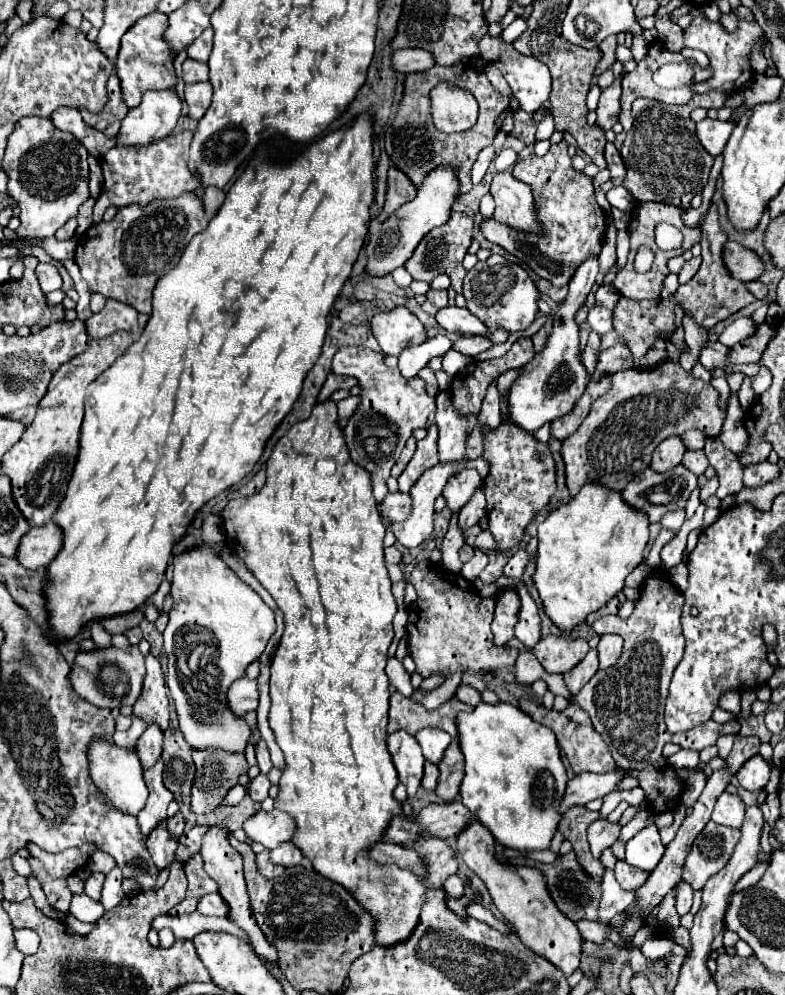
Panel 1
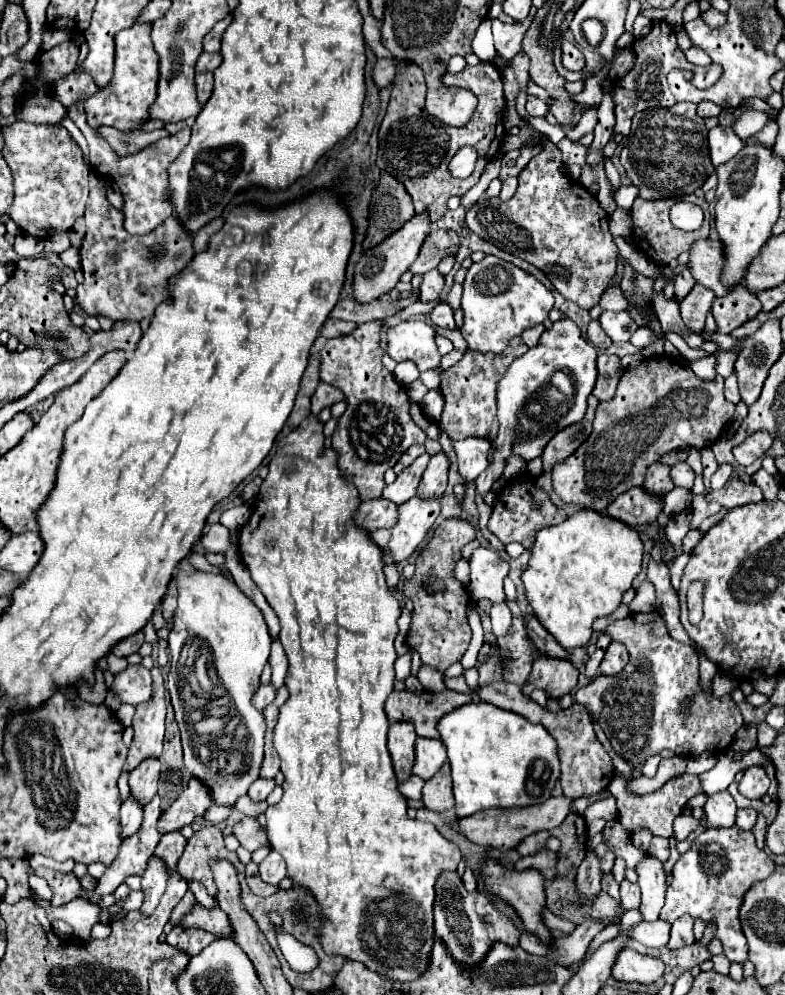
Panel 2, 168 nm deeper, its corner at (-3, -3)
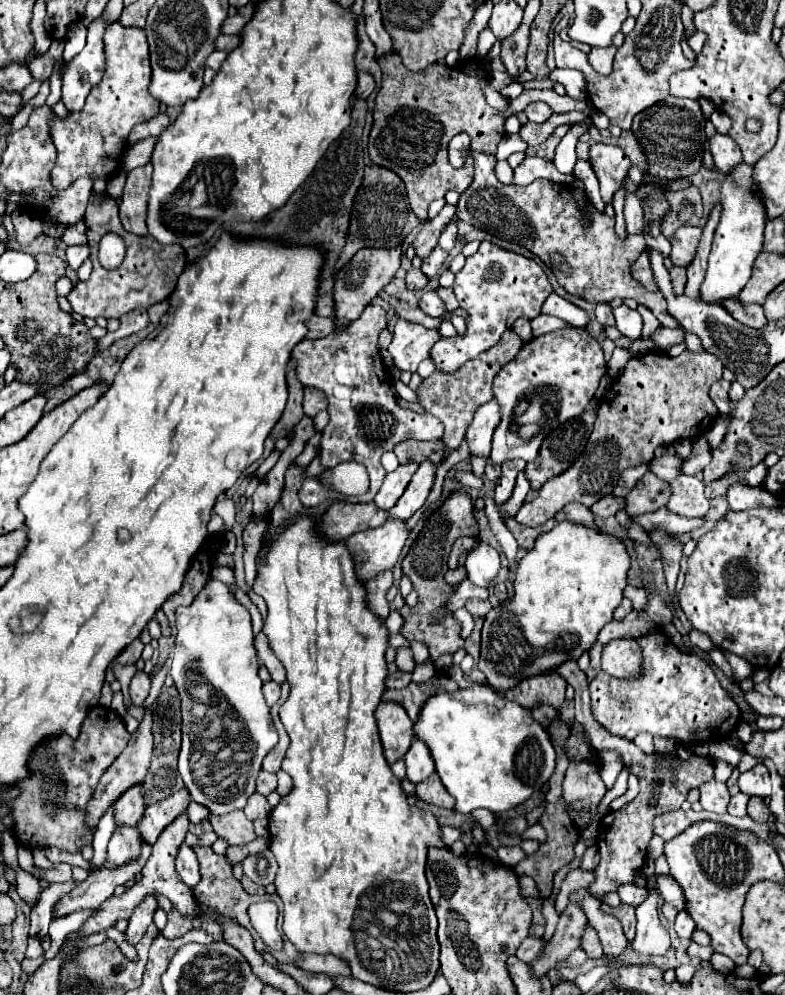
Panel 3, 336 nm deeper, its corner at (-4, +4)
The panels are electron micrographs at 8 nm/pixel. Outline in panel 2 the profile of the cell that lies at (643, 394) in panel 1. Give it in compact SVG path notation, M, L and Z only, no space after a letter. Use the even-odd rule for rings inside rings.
M668 357L642 359L638 365L622 373L616 395L610 401L602 401L598 405L590 437L572 457L552 469L552 487L564 503L574 503L584 509L594 509L602 513L606 505L618 495L632 487L640 487L646 469L668 451L690 447L704 449L716 443L726 429L732 413L734 405L724 399L724 379L720 375L714 381L702 381L692 373L690 367L682 367Z

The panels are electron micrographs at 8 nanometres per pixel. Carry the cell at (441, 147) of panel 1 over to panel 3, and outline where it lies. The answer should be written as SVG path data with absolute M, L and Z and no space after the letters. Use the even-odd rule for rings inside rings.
M395 50L383 54L379 60L381 60L379 66L383 70L383 82L381 82L381 90L379 90L377 98L375 98L375 108L373 108L375 122L373 122L371 136L369 136L369 156L371 156L373 164L379 164L379 166L385 166L385 168L393 170L405 182L409 204L411 204L415 216L421 218L421 220L427 220L429 204L435 198L443 198L449 190L457 190L461 194L473 182L473 158L467 158L465 166L459 168L459 170L453 168L449 164L449 160L447 160L447 148L449 148L449 142L451 142L451 138L455 134L467 132L471 136L471 140L473 140L473 152L495 154L495 148L497 148L499 140L505 136L506 119L523 111L531 102L547 102L553 113L557 114L576 110L584 113L588 112L590 116L595 111L590 103L588 106L586 100L579 101L569 96L560 96L553 90L532 89L524 90L517 98L510 101L508 112L499 114L495 108L491 108L487 104L485 94L481 90L479 74L483 70L481 68L483 60L479 60L479 58L463 60L459 66L453 66L453 68L447 66L447 64L433 64L433 66L427 66L423 72L407 70L403 66L403 62L401 62L401 56Z

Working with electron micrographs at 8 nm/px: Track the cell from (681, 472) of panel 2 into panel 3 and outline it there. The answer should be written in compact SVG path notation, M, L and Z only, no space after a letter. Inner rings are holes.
M661 456L661 458L653 458L651 472L655 472L665 482L673 482L683 474L681 466L683 460L679 456Z

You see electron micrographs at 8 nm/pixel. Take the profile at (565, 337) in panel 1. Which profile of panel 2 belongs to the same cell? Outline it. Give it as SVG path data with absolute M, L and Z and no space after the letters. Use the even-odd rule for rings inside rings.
M560 319L560 321L556 321L552 325L550 331L542 333L542 337L540 337L540 341L538 341L538 345L534 349L528 349L522 357L518 357L508 367L508 373L504 373L504 377L498 381L498 389L496 389L496 405L498 405L498 421L500 421L498 435L492 441L492 447L496 449L496 453L490 457L490 465L484 469L484 473L480 473L480 477L476 479L476 491L480 495L486 495L488 491L492 491L492 485L494 485L496 479L502 477L502 471L504 471L506 461L508 461L510 455L518 455L526 463L536 459L536 457L540 457L547 443L558 430L562 430L564 427L572 425L572 423L578 423L584 417L586 399L590 397L590 393L594 389L594 383L596 383L596 375L598 375L596 357L598 357L598 349L586 341L582 333L580 333L580 327L572 319ZM556 371L564 371L564 373L568 373L572 377L572 383L574 383L572 411L568 411L562 419L559 419L540 435L536 435L532 439L530 437L518 439L514 435L514 431L520 425L518 415L520 415L524 403L530 399L530 395L534 395L534 391L538 391L540 387L548 385L548 379L552 379L552 375Z

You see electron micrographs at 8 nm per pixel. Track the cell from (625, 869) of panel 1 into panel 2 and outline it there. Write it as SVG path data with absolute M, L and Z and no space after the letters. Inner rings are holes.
M624 879L620 883L620 905L622 909L638 909L640 907L640 887Z

